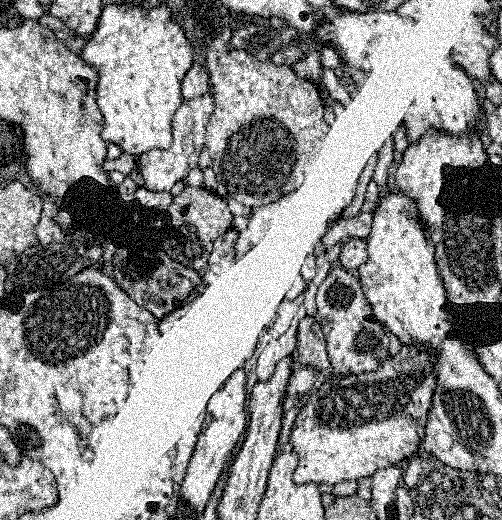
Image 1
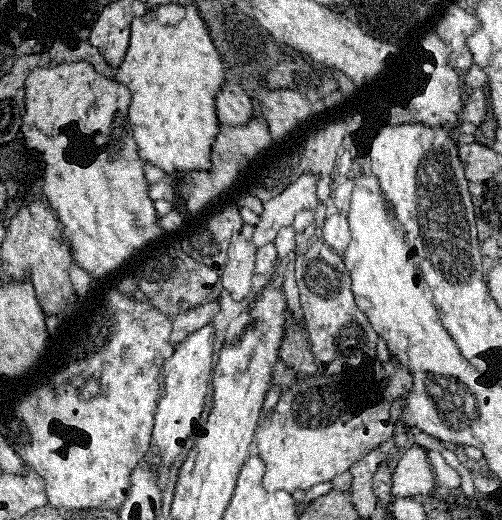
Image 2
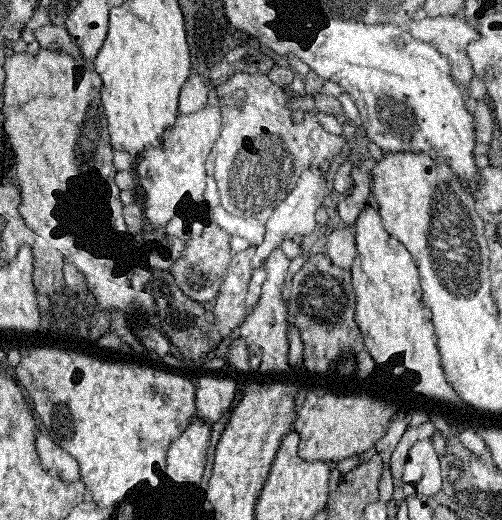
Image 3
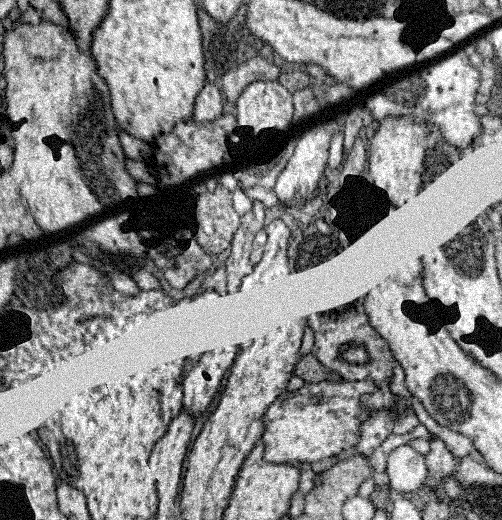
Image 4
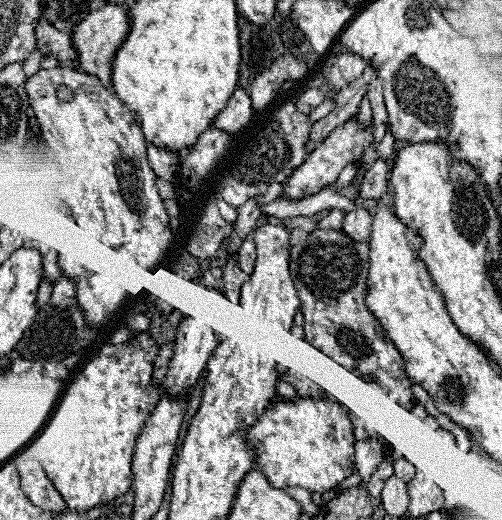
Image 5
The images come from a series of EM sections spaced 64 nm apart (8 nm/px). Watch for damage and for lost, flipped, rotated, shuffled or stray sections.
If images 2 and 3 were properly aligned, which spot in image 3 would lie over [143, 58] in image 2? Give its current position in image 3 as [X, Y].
[121, 51]

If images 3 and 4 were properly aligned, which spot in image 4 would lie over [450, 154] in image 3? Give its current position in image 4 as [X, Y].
[443, 103]

